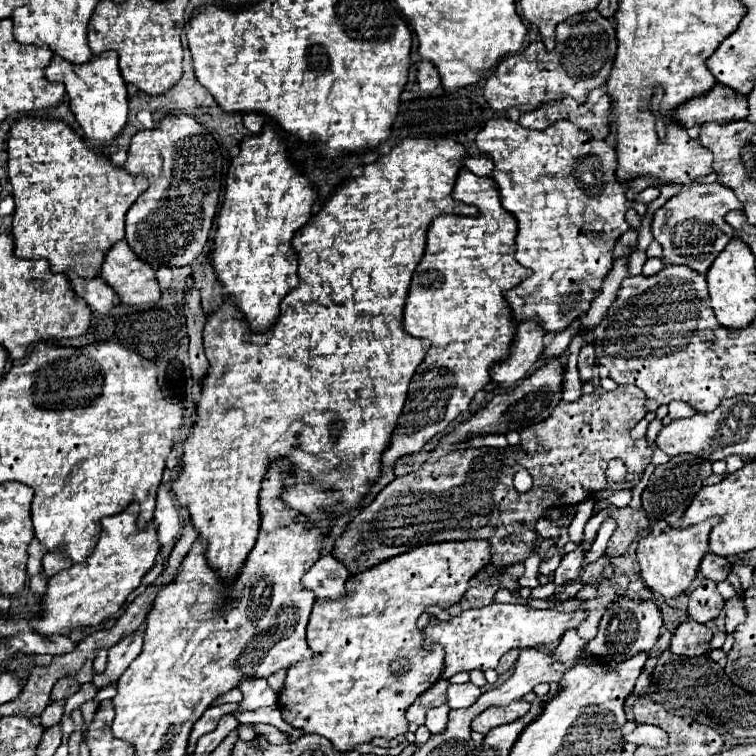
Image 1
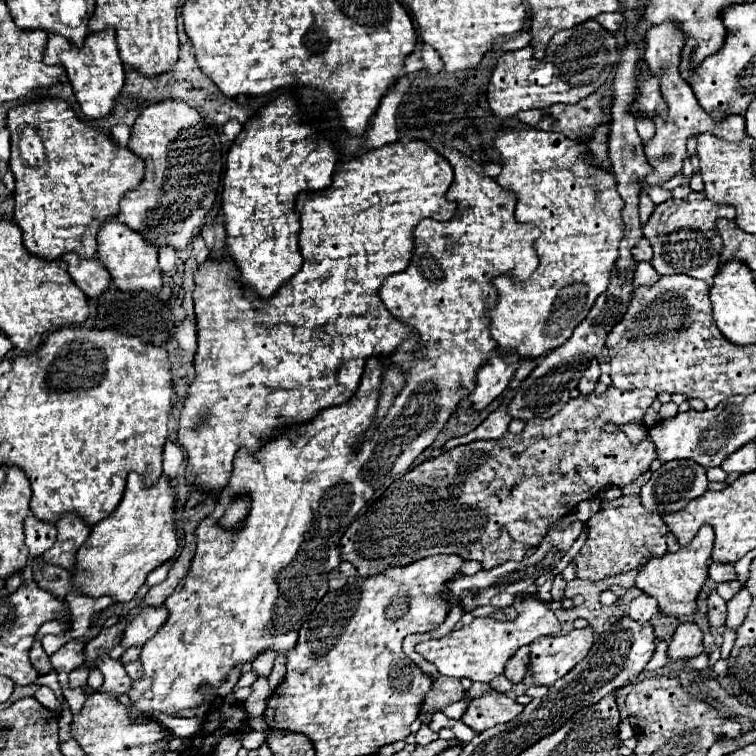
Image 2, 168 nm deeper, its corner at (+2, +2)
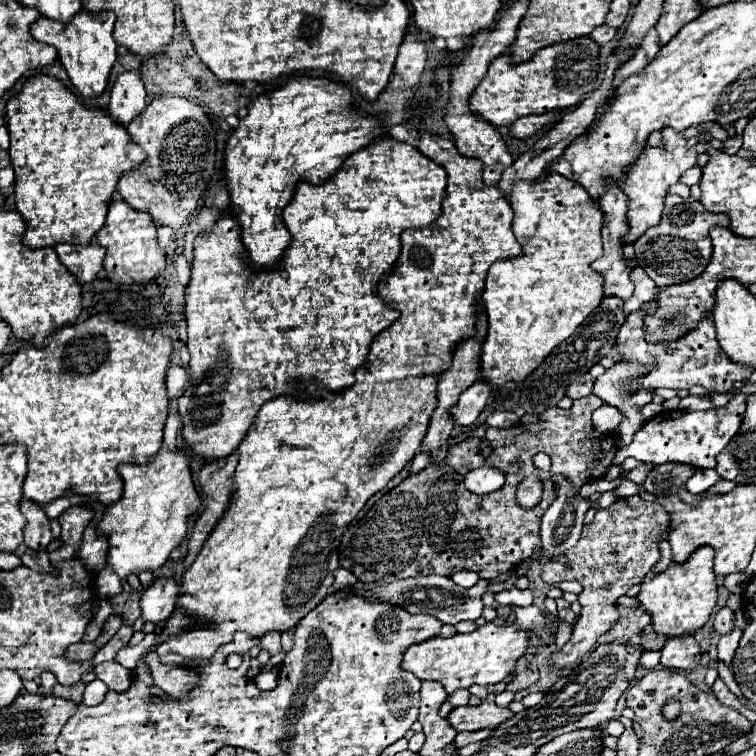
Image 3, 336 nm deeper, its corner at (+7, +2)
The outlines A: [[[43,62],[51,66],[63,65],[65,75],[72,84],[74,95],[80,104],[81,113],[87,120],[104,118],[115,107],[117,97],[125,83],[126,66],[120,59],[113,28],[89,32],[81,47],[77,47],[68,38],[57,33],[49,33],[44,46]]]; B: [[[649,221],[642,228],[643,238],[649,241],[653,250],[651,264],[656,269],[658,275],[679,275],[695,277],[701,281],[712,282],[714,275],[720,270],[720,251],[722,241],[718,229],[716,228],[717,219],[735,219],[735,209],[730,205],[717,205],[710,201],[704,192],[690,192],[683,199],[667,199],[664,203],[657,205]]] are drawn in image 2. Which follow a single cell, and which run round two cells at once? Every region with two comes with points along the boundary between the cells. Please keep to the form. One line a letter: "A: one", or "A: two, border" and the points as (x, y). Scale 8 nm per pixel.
A: one
B: one

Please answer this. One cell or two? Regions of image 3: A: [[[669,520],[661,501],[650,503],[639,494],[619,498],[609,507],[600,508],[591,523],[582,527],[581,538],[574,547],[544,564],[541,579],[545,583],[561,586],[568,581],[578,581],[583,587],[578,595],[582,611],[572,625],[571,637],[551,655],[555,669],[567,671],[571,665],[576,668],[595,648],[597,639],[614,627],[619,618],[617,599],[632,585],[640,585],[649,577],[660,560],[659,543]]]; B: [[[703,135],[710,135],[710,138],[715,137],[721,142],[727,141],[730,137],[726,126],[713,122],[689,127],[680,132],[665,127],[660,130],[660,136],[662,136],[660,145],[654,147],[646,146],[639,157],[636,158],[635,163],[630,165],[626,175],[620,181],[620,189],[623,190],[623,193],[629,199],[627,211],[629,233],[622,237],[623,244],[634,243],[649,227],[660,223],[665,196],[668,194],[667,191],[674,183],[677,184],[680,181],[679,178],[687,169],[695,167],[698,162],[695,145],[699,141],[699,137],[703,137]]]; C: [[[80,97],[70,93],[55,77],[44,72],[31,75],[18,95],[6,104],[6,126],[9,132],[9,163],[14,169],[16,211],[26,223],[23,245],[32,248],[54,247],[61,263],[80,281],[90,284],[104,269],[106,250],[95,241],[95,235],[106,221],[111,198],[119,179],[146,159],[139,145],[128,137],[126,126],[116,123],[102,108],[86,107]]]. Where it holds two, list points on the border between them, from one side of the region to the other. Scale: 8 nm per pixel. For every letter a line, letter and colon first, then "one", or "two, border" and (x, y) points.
A: one
B: one
C: two, border (94, 241), (85, 245), (59, 242), (53, 246)

